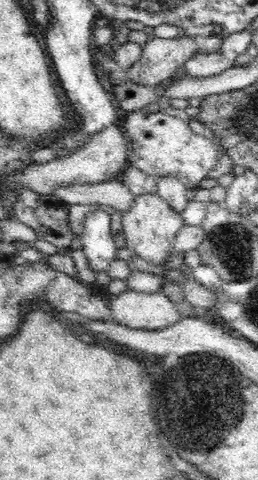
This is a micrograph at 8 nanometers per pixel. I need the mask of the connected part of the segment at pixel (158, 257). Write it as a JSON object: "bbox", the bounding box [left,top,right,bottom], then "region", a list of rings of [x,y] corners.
{"bbox":[122,193,184,265],"region":[[[147,193],[135,197],[135,202],[122,216],[122,225],[126,248],[131,250],[132,254],[143,258],[145,262],[160,265],[172,254],[174,236],[184,224],[180,214],[176,214],[161,196],[157,193]]]}

